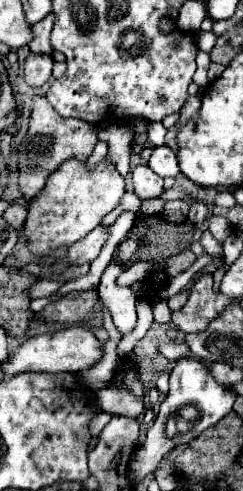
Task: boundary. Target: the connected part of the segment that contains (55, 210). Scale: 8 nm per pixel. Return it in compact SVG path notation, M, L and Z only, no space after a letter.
M76 157L64 161L48 179L44 189L40 191L40 195L30 203L28 207L28 217L24 223L24 235L30 241L30 251L34 255L46 255L50 249L58 249L58 247L68 247L74 241L86 237L92 229L98 227L100 219L110 213L112 209L116 209L120 205L122 195L126 193L126 183L124 177L114 169L114 165L108 159L102 159L94 169L88 169L86 161L78 161Z

